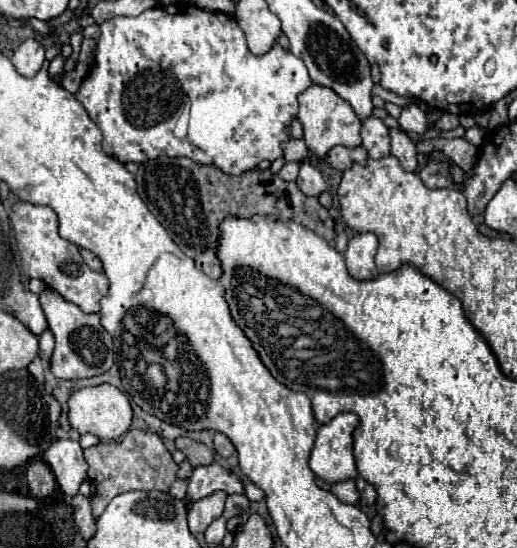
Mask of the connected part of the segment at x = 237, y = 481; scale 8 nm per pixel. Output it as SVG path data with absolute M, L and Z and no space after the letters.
M217 461L197 467L189 479L189 489L187 489L187 503L199 501L213 491L227 491L227 493L243 493L243 479L225 467L221 467Z

